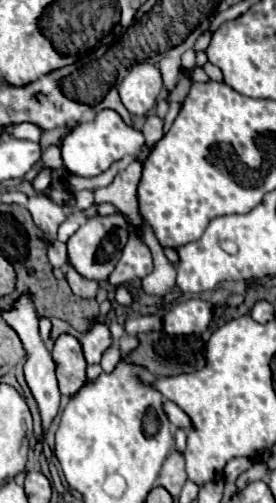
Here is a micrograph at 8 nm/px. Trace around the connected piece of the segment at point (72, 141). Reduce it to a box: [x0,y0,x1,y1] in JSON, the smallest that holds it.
[62,109,146,177]

